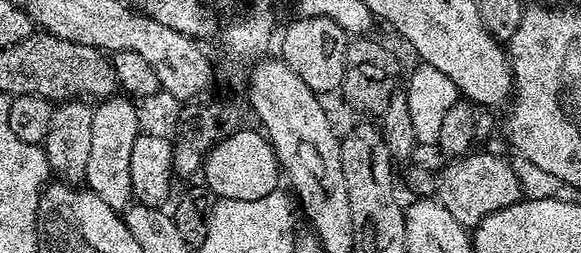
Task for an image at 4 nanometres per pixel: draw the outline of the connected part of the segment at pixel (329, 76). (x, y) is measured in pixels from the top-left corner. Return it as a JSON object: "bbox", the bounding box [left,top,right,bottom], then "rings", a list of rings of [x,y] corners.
{"bbox":[279,17,349,95],"rings":[[[302,17],[288,25],[280,41],[279,56],[318,95],[332,93],[344,84],[344,60],[348,50],[349,34],[329,17]]]}

